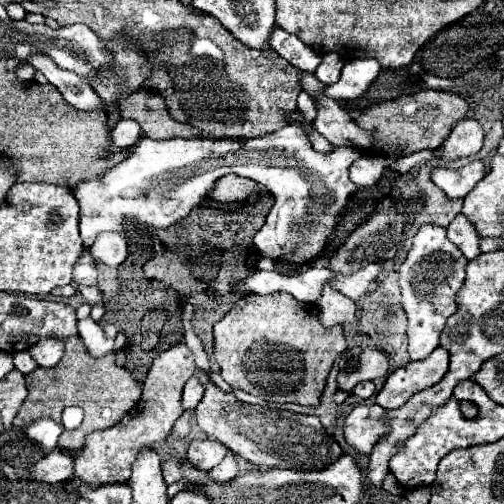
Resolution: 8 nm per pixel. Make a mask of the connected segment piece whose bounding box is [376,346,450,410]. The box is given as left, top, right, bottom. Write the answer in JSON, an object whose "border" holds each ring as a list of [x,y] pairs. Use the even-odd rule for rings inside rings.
{"border":[[[438,346],[424,362],[408,362],[406,366],[394,370],[378,392],[376,402],[386,410],[400,408],[412,394],[442,380],[448,372],[448,358],[448,350]]]}

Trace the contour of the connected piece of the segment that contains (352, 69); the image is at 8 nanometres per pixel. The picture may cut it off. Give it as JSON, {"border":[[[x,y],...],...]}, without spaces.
{"border":[[[354,58],[348,60],[342,68],[342,76],[336,84],[326,86],[326,94],[330,98],[340,100],[354,100],[366,92],[370,82],[378,76],[382,70],[378,60],[374,58]]]}

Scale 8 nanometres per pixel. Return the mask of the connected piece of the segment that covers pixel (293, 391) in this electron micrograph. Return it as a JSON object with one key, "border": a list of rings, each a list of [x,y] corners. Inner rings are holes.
{"border":[[[274,292],[274,294],[268,294],[268,296],[258,296],[258,294],[248,294],[248,296],[242,296],[232,308],[230,312],[214,324],[214,338],[216,338],[216,344],[214,344],[214,360],[216,364],[220,366],[220,376],[232,386],[232,388],[242,388],[250,394],[256,394],[264,400],[270,400],[270,402],[296,402],[296,404],[304,404],[304,406],[316,406],[320,402],[320,394],[324,390],[324,382],[326,382],[326,376],[332,368],[332,362],[334,358],[346,350],[346,340],[344,340],[344,334],[342,334],[342,326],[332,326],[332,328],[324,328],[318,320],[318,310],[316,314],[310,314],[310,306],[306,304],[300,304],[292,294],[288,292]]]}

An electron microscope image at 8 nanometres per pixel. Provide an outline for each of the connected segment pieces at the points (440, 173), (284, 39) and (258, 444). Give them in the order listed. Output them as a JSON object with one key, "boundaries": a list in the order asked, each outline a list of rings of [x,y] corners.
{"boundaries":[[[[476,160],[460,170],[432,168],[430,178],[440,190],[444,190],[444,194],[450,200],[456,200],[456,198],[464,198],[484,178],[484,174],[486,174],[486,166],[480,160]]],[[[274,30],[270,44],[282,58],[286,58],[292,66],[300,68],[301,71],[314,73],[321,63],[320,55],[316,54],[314,50],[310,50],[300,38],[296,38],[294,34],[288,34],[284,30]]],[[[204,378],[204,386],[204,398],[196,406],[198,426],[208,434],[208,438],[222,442],[228,450],[252,462],[254,466],[292,468],[306,472],[326,468],[340,456],[338,442],[324,432],[316,416],[296,414],[288,410],[270,410],[266,406],[240,402],[232,392],[222,392],[214,384],[210,384],[208,378]]]]}

